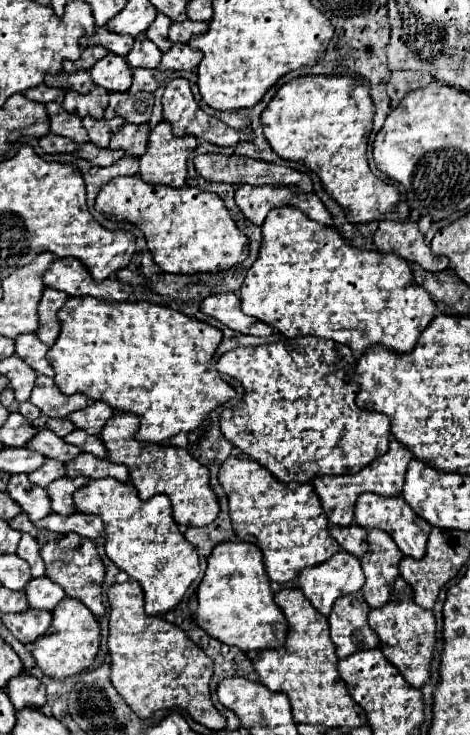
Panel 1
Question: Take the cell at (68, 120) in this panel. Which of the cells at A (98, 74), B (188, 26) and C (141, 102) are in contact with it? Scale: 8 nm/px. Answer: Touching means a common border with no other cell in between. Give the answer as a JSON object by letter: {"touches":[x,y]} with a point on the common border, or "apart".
{"A":"apart","B":"apart","C":"apart"}

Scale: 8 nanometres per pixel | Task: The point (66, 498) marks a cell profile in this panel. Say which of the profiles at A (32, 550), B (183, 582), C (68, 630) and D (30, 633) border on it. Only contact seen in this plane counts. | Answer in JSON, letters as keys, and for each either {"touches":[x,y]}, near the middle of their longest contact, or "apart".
{"A":"apart","B":{"touches":[75,492]},"C":"apart","D":"apart"}

